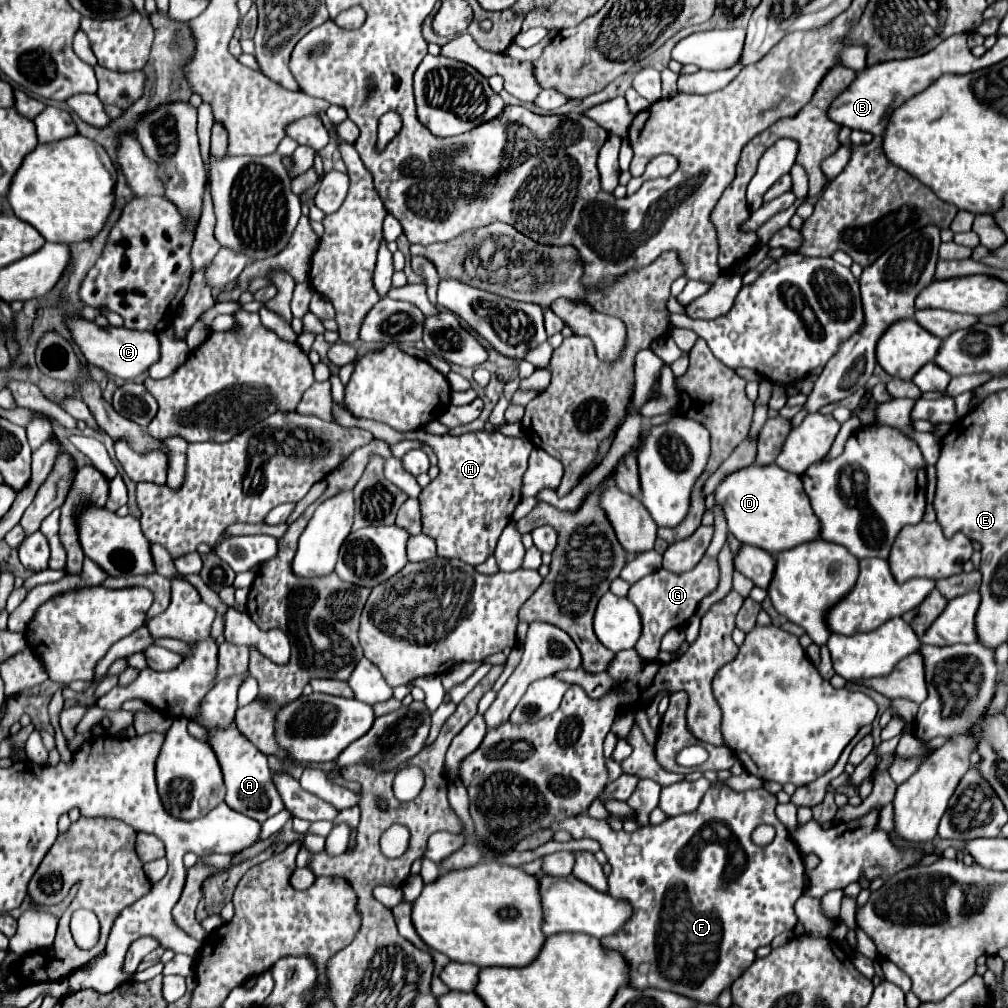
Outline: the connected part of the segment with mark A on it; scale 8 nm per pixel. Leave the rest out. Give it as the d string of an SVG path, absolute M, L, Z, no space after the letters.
M235 722L229 724L229 728L207 728L207 744L213 748L213 752L219 760L225 788L227 788L225 802L229 808L233 808L257 822L265 822L269 816L275 816L277 812L281 812L285 808L283 800L273 784L267 756L261 754L245 736L241 736L241 732L235 728Z

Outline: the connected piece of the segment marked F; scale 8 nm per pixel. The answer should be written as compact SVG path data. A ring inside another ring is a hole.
M715 782L695 812L667 818L657 826L641 826L633 834L615 832L605 820L595 820L589 814L571 816L551 826L553 832L567 830L574 839L597 840L607 862L613 866L609 894L633 906L631 920L615 936L599 940L607 952L615 950L627 960L629 986L639 990L669 990L695 1002L713 1004L755 962L755 950L759 946L767 946L777 934L795 928L797 916L793 904L805 890L805 866L787 828L775 816L775 806L777 798L765 788L735 792L723 782ZM759 824L771 824L775 828L775 838L767 846L757 846L751 840Z

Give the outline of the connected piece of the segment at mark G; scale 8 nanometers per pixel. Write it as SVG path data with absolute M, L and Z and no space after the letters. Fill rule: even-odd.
M703 556L701 562L683 574L671 574L667 570L657 570L639 582L635 582L627 594L627 598L635 604L641 616L641 638L635 644L635 650L639 656L647 660L655 660L659 654L659 644L661 638L671 630L671 628L683 628L685 622L695 614L699 602L709 596L713 590L717 590L719 584L719 566L717 558Z

